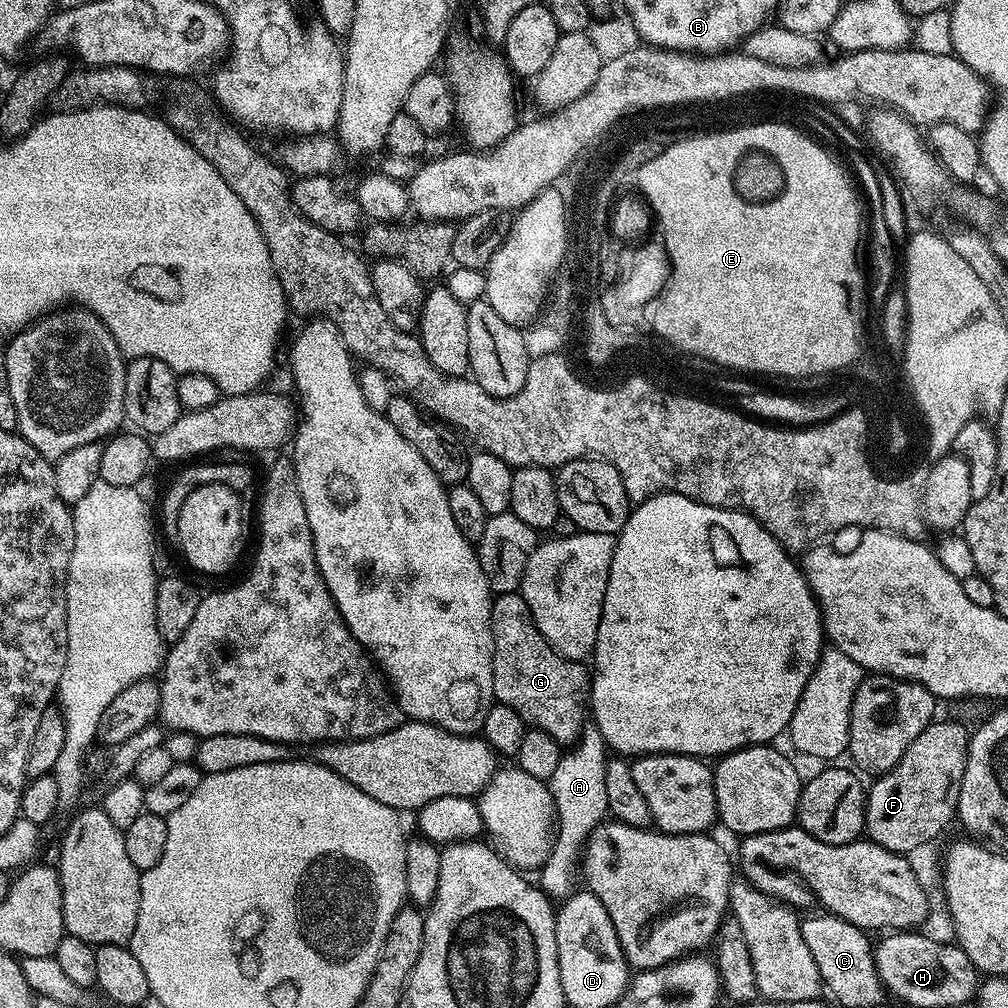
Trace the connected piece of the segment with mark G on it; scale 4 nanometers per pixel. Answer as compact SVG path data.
M519 591L501 592L493 599L492 695L518 713L528 728L550 734L562 746L575 741L590 700L590 672L584 667L559 656L542 638Z

